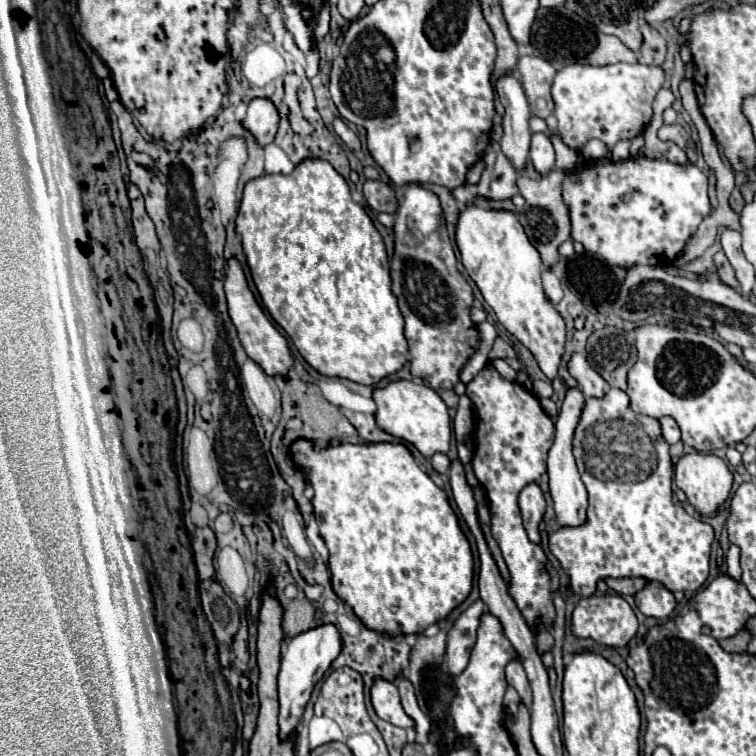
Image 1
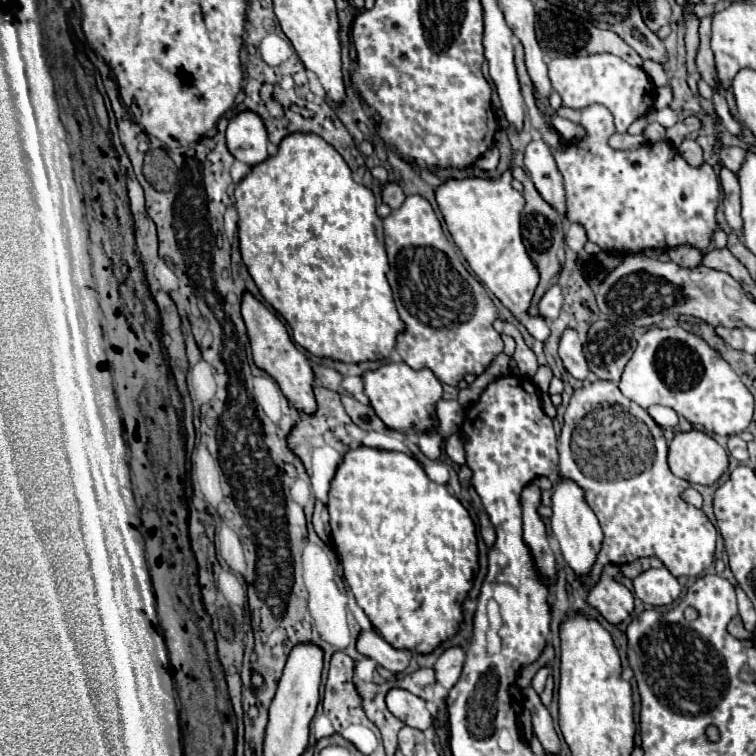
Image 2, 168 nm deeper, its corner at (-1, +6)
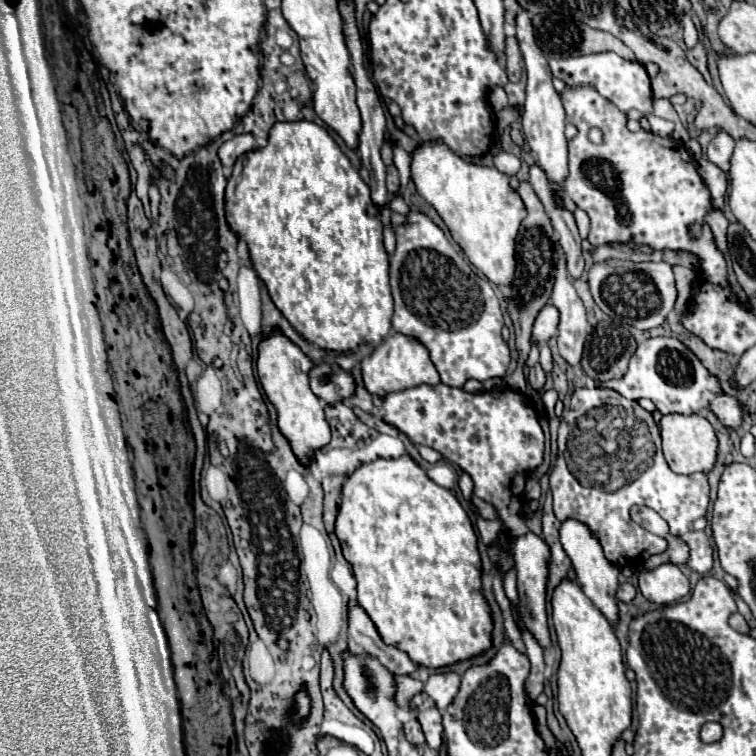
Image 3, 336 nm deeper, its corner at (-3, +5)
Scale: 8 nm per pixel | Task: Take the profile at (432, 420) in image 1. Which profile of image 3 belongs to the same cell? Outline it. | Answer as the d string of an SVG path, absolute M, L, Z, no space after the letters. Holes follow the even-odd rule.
M390 332L386 336L386 340L380 346L376 346L376 350L370 356L366 356L362 360L362 380L364 380L366 390L378 398L386 398L386 394L392 394L398 390L408 390L408 388L414 388L420 384L428 384L428 386L440 384L438 370L434 368L430 356L428 356L428 350L420 342L416 342L408 336L402 336L398 332Z

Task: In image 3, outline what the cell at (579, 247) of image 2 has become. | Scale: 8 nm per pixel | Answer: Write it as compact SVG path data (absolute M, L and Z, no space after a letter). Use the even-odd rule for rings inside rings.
M572 206L572 212L574 212L574 218L576 218L576 224L578 224L578 230L580 230L580 236L586 240L588 234L590 234L590 218L584 210Z

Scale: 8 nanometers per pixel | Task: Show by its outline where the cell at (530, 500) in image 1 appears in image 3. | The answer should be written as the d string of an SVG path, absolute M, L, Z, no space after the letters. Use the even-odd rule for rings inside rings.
M528 532L520 536L514 544L514 562L516 562L516 576L518 576L518 592L520 592L520 616L524 618L528 630L538 638L540 646L550 646L548 622L546 622L546 586L548 586L548 566L550 566L550 546Z

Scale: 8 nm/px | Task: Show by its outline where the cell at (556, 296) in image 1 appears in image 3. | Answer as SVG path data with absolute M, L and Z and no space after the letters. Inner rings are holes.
M546 304L540 314L536 316L532 340L538 344L544 344L548 338L552 338L558 332L558 310L554 310L554 304Z

